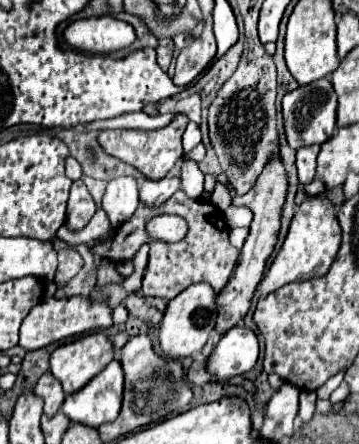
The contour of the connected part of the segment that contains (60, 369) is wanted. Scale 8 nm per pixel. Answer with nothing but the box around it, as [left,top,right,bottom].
[50,332,112,394]

